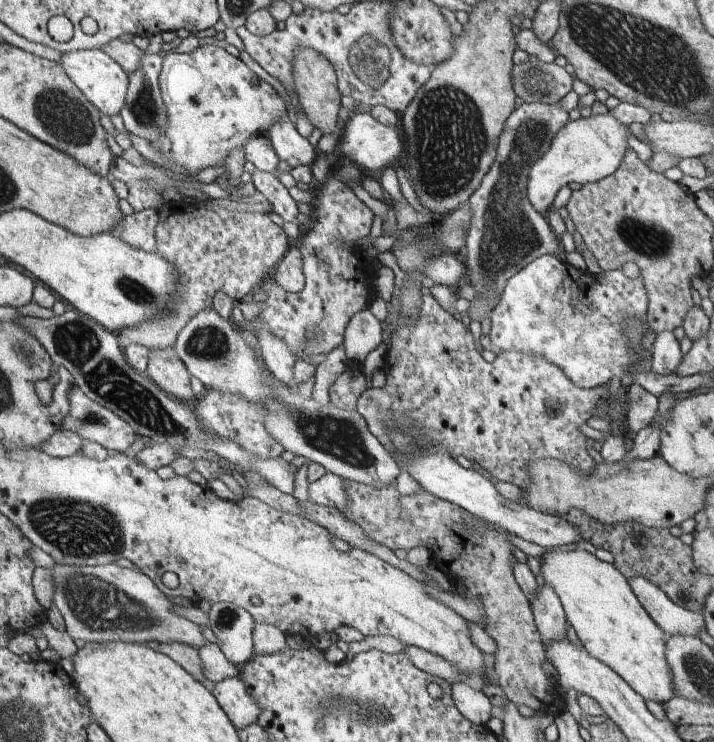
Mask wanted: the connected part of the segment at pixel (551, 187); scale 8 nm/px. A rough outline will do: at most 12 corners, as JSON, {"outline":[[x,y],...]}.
{"outline":[[603,108],[567,123],[531,169],[542,213],[564,185],[613,174],[630,133]]}

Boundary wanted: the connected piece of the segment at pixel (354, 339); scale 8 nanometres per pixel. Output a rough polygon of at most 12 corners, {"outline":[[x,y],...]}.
{"outline":[[369,308],[352,318],[348,362],[362,365],[384,342],[384,324]]}

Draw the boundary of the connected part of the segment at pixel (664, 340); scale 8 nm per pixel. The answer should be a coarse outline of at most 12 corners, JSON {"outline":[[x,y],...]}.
{"outline":[[672,331],[656,334],[651,371],[673,374],[683,358]]}

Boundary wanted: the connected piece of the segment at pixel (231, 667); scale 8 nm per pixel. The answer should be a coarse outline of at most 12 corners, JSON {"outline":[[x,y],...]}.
{"outline":[[208,642],[197,652],[207,684],[229,677],[242,678],[217,644]]}

